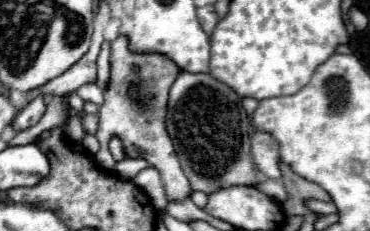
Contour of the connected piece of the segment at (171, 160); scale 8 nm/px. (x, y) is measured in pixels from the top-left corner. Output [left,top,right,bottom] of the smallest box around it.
[95,37,191,201]

